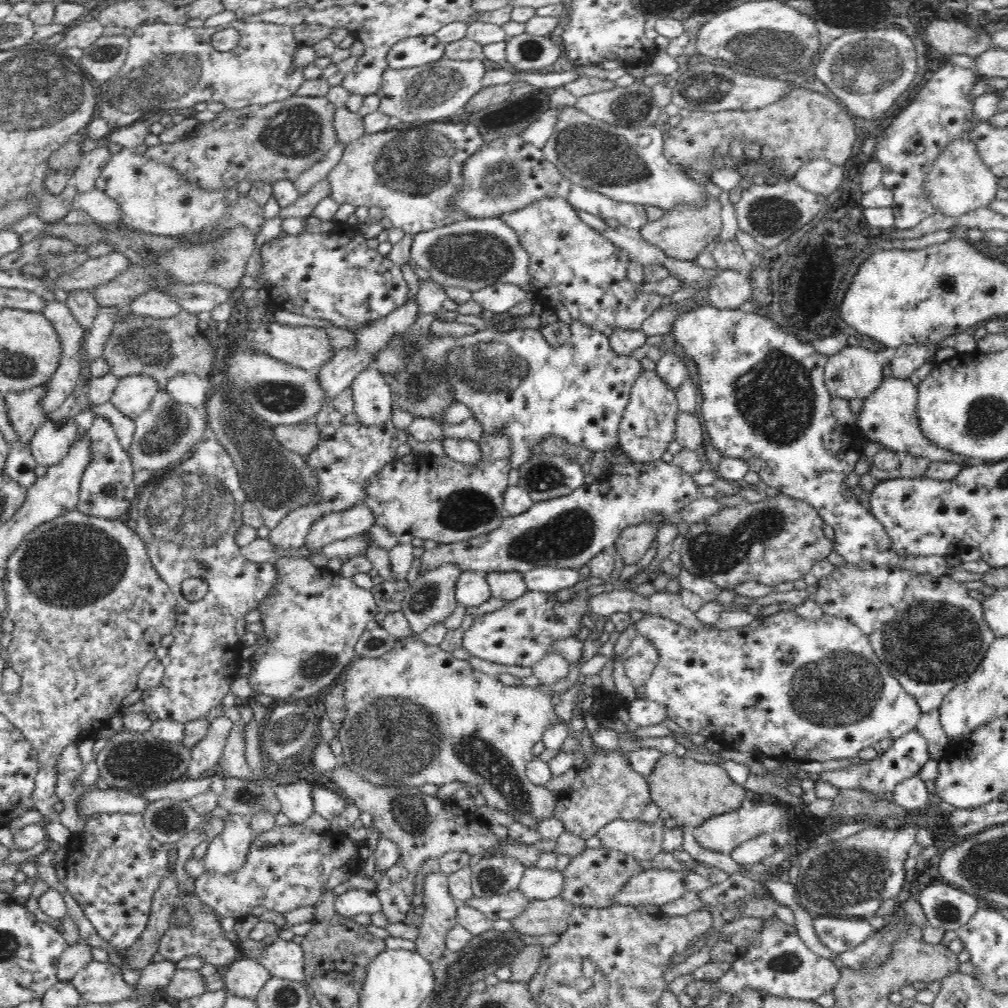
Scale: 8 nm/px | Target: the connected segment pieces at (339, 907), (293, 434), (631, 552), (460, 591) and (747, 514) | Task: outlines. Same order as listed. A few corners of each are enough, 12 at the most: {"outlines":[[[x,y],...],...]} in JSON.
{"outlines":[[[352,889],[335,896],[343,917],[382,910],[372,891]],[[313,421],[271,427],[277,441],[307,456],[319,441]],[[638,524],[614,546],[624,564],[642,560],[662,524]],[[465,570],[455,596],[463,606],[491,597],[487,573]],[[783,493],[690,526],[681,566],[722,589],[775,588],[832,552]]]}

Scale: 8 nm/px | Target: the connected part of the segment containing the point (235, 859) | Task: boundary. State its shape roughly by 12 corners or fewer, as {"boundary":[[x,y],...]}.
{"boundary":[[231,814],[203,859],[230,874],[246,865],[254,840],[249,817]]}

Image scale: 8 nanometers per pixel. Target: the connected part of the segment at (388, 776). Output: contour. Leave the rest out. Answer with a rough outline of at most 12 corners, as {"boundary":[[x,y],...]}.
{"boundary":[[422,639],[341,678],[340,759],[375,786],[456,781],[537,830],[527,778],[564,723],[503,684]]}

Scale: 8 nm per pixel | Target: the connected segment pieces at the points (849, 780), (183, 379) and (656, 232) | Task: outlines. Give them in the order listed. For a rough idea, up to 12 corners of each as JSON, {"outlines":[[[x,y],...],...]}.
{"outlines":[[[917,730],[882,756],[818,781],[876,798],[919,776],[933,755]],[[179,373],[165,389],[176,402],[201,409],[207,380]],[[718,197],[680,203],[642,239],[672,259],[695,261],[720,235]]]}

